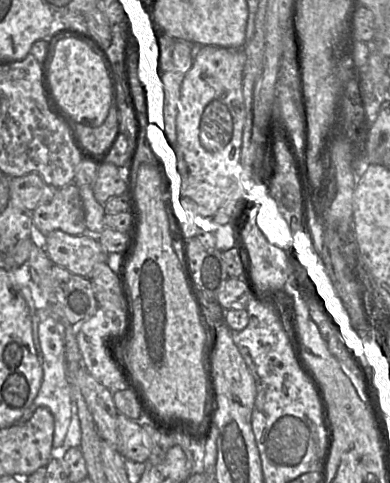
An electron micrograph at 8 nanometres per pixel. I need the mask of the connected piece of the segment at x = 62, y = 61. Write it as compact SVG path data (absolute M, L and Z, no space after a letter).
M79 34L65 37L56 45L47 69L57 102L71 116L74 123L89 127L100 126L111 104L112 76L105 50L98 42Z

